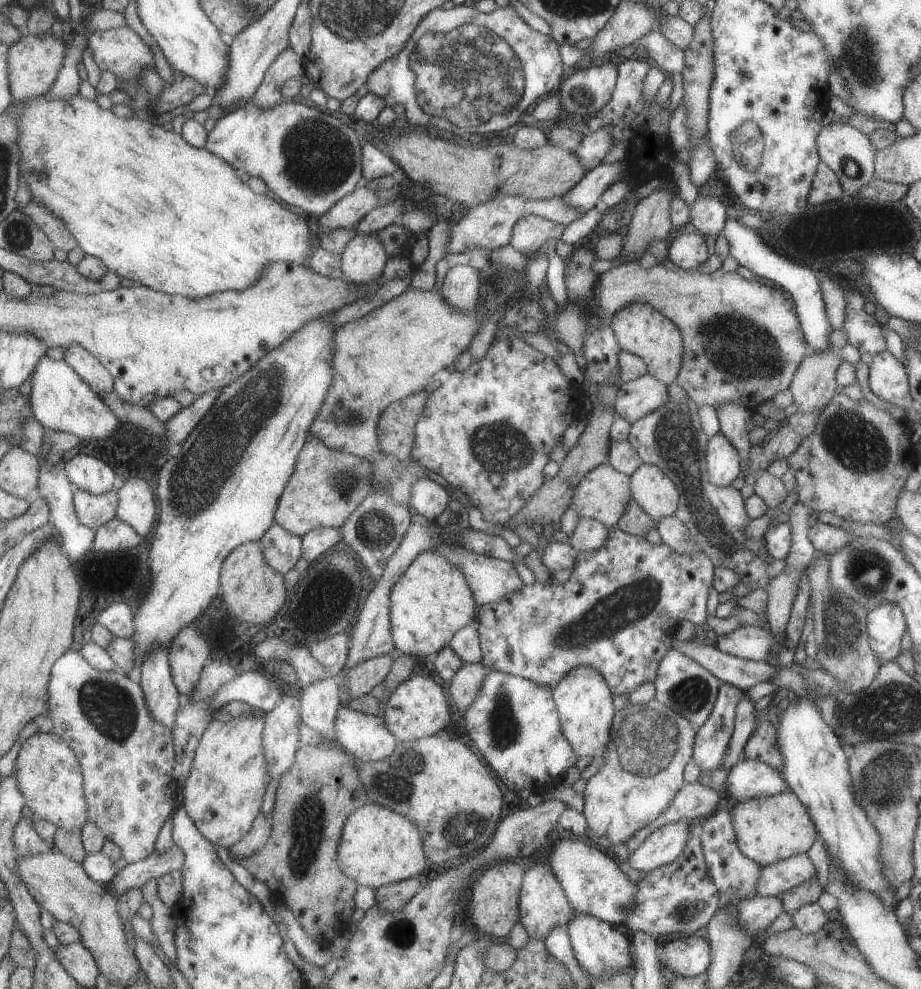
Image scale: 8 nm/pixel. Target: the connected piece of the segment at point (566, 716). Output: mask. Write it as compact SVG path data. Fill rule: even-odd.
M580 666L568 673L554 686L554 700L560 720L561 734L569 743L576 758L591 757L601 754L610 741L609 727L612 725L616 708L611 703L611 691L603 678L593 667Z

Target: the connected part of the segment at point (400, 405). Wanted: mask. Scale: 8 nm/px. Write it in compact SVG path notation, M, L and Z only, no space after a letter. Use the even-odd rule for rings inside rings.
M420 390L385 407L376 424L381 452L393 455L399 461L410 456L414 426L427 397L428 393Z

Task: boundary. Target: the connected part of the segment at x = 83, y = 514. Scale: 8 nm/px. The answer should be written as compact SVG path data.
M77 489L72 494L72 503L79 522L95 532L101 524L115 517L118 498L113 489L102 495L92 495Z

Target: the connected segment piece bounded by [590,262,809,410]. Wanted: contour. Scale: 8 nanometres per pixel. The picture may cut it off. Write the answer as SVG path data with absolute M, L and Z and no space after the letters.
M625 262L607 269L592 282L592 304L601 323L610 326L612 316L633 303L648 304L673 321L679 330L683 352L682 363L676 376L676 384L698 405L721 406L722 402L736 402L739 406L756 409L765 400L771 402L776 392L790 385L792 376L809 350L800 329L793 306L779 290L745 279L736 272L716 269L710 274L682 269L666 270L657 264L649 270L637 262Z

